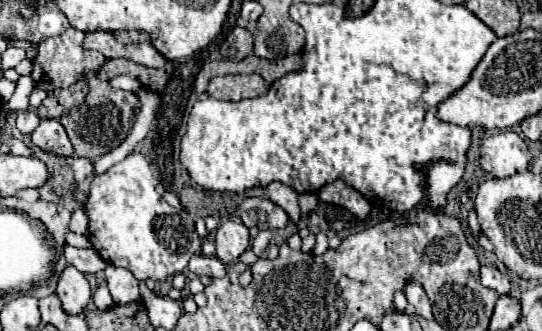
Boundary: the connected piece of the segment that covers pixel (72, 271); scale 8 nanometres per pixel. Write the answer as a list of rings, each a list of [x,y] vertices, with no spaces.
[[[67,265],[57,283],[57,297],[63,303],[63,309],[71,315],[79,315],[85,305],[91,301],[89,281],[73,265]]]

